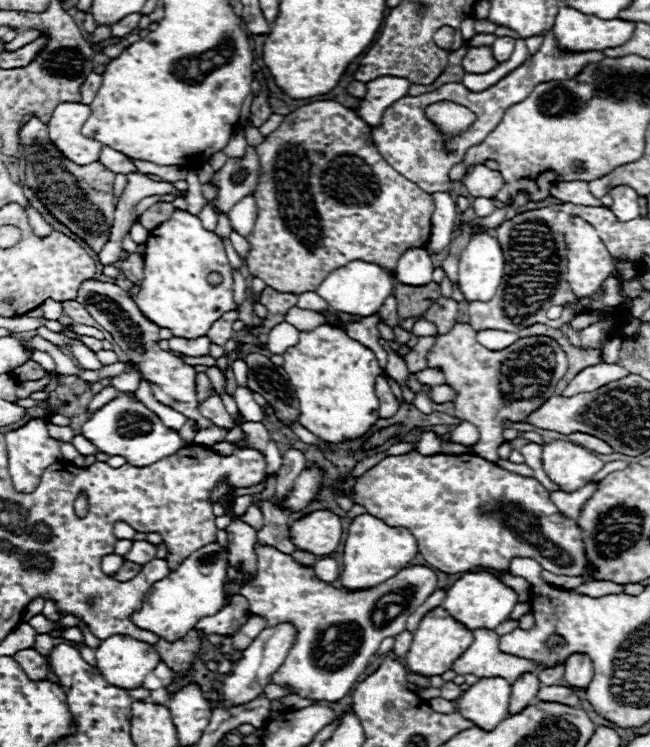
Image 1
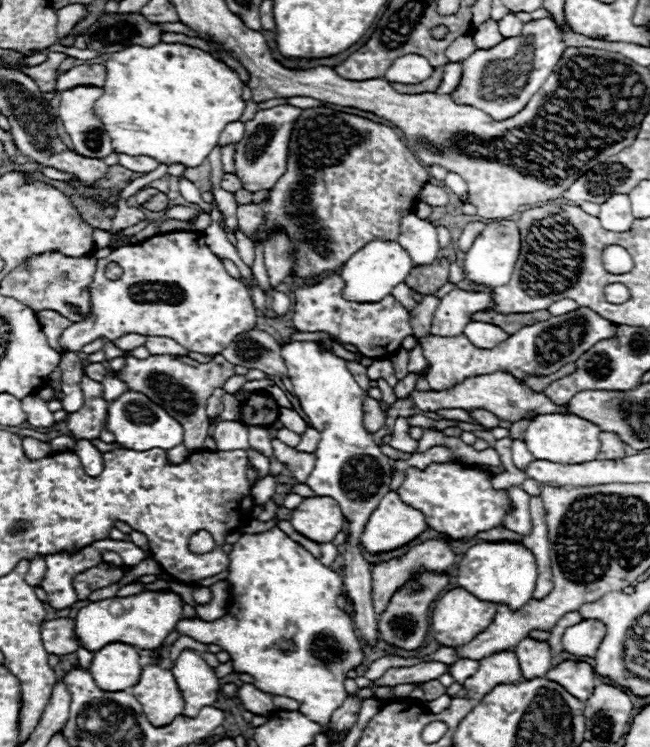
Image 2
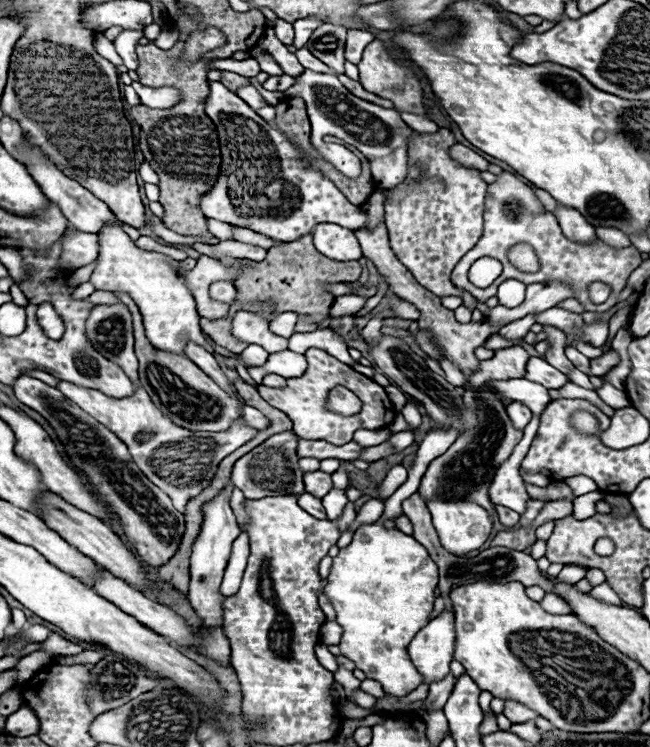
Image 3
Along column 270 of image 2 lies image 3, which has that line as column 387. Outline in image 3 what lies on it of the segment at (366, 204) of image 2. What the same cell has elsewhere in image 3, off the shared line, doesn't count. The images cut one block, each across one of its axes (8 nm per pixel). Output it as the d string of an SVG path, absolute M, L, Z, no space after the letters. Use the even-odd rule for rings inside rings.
M438 128L434 134L414 132L408 138L408 176L400 186L386 192L384 218L390 246L414 280L440 298L460 296L462 304L474 310L476 298L456 290L450 282L450 272L482 236L488 184L480 178L480 170L466 168L450 158L448 150L454 144L456 138L448 128Z

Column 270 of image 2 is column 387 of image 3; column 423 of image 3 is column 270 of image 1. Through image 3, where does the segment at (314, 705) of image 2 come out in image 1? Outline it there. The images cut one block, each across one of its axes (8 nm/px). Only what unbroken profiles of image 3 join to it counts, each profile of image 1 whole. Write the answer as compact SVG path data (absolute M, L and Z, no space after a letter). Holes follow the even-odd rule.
M256 542L254 552L256 552L256 576L250 578L239 592L248 600L250 614L262 616L266 620L266 626L278 626L288 622L296 628L294 646L288 652L284 664L272 674L270 682L278 686L290 686L296 696L314 702L338 702L340 698L350 694L354 682L366 670L370 658L380 648L380 642L388 636L404 632L406 618L436 590L438 582L436 574L430 568L410 566L374 588L348 592L344 588L334 588L328 582L316 578L312 566L302 566L290 554L284 554L274 546L262 546Z

